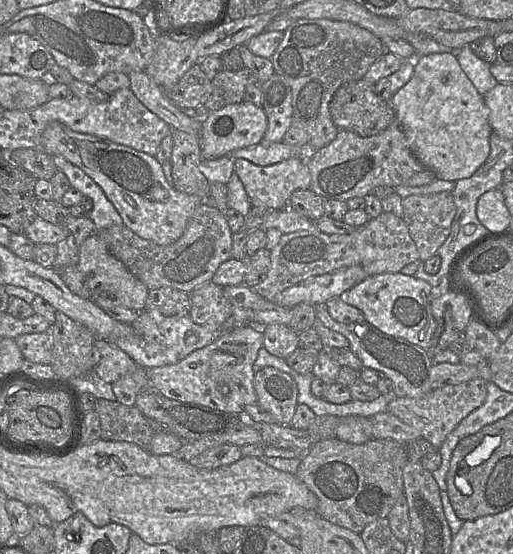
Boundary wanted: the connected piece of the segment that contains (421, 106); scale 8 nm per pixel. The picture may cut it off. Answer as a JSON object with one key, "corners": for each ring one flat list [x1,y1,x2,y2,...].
{"corners":[[453,52,416,57,412,77,393,95,390,105,412,154,435,174,436,179,456,182,471,177,487,160,492,133,489,109,483,96,461,69]]}

